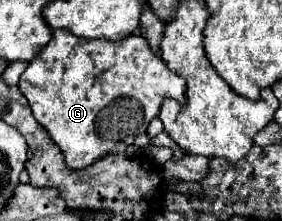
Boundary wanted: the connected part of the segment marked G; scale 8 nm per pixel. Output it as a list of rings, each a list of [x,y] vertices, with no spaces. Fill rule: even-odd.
[[[55,30],[41,54],[21,74],[19,90],[29,100],[37,122],[61,148],[65,164],[81,170],[107,154],[125,152],[133,144],[133,138],[145,132],[149,122],[159,114],[165,96],[185,102],[183,84],[183,76],[169,70],[151,52],[143,36],[109,42],[83,40],[67,30]]]

